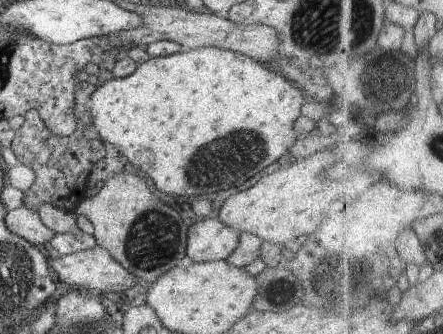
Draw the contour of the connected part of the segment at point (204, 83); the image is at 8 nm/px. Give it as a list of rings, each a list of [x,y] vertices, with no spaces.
[[[205,46],[194,50],[185,49],[179,53],[151,58],[138,64],[135,73],[124,78],[114,78],[106,83],[102,83],[100,87],[92,93],[88,100],[87,106],[90,108],[90,113],[93,116],[93,132],[99,137],[103,143],[113,144],[120,154],[120,158],[124,162],[130,162],[133,166],[141,168],[148,177],[152,179],[156,189],[160,192],[174,196],[178,195],[198,195],[198,193],[214,193],[214,191],[222,191],[222,189],[231,189],[240,187],[244,181],[252,179],[254,175],[258,175],[261,170],[266,168],[266,165],[275,163],[289,154],[289,150],[298,139],[298,134],[294,131],[292,123],[301,115],[302,112],[309,110],[311,104],[308,96],[305,95],[302,88],[288,79],[284,79],[282,75],[266,69],[262,63],[254,61],[242,53],[228,51],[217,46]]]

